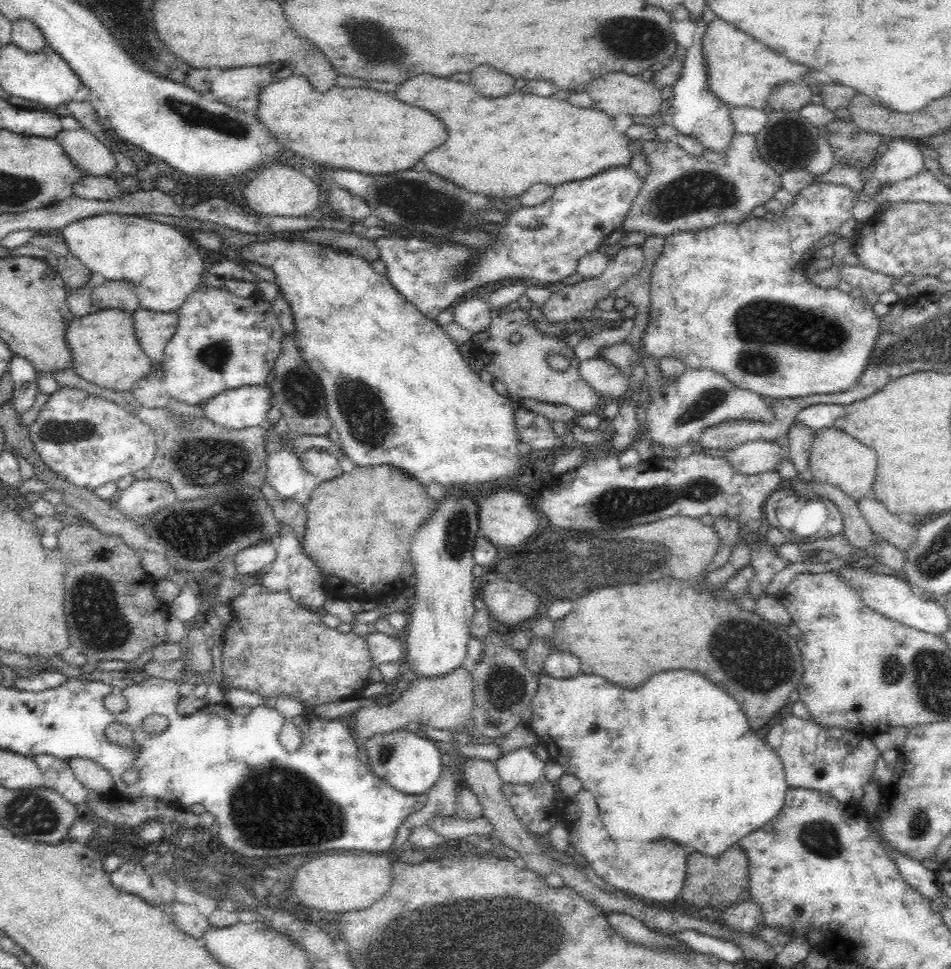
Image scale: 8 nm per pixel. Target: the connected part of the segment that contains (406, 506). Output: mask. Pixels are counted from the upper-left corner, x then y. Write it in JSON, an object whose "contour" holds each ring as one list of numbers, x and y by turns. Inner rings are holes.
{"contour":[[382,464,370,468,355,467,350,474,343,473,336,480,319,483,304,506,307,520,304,526,306,532,301,546,302,553,318,565,328,584,356,586,361,590,356,595,360,595,361,598,367,597,367,602,376,602,378,590,382,590,382,586,386,586,386,596,390,596,402,592,402,581,411,580,414,575,413,564,410,562,412,540,416,538,416,529,431,517,437,504,428,497,425,486,416,478,400,468]]}

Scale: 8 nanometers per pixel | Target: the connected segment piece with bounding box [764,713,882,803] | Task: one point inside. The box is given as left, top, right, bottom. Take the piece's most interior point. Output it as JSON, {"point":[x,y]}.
{"point":[811,758]}

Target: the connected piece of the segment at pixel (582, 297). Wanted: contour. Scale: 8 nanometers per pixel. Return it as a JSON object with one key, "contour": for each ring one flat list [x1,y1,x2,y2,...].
{"contour":[[628,244,620,250,615,249,610,255,607,269,599,277,582,280,573,285,566,285,553,292,541,307,542,315,550,323,582,320,588,311,592,312,600,309,598,307,600,301,613,295,613,292,618,290,624,282,632,278,634,274,638,274,644,268,645,260,643,244]]}

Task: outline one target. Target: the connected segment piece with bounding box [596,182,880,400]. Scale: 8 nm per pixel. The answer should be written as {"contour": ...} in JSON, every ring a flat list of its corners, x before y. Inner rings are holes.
{"contour":[[812,183,802,188,800,192,793,195,794,202,792,206,784,209,781,215,763,216,746,218,742,222,722,222,710,228,702,228,702,230,684,230,682,232,674,232,665,237,664,246,658,254,658,258,654,260,652,272,650,272,650,304,648,306,648,324,641,338,642,344,634,347,627,341,624,343,610,344,610,346,602,346,598,350,596,357,602,357,604,361,610,363,614,367,618,367,622,373,631,376,631,370,634,365,645,362,652,362,656,359,660,360,668,357,678,357,682,359,684,365,690,369,710,369,716,373,720,373,738,389,744,391,752,391,758,393,763,398,772,399,794,399,804,398,804,396,812,396,812,394,832,394,848,390,852,384,858,382,862,368,868,361,868,354,872,352,873,342,876,342,878,334,880,334,880,317,874,315,872,305,864,302,860,298,860,293,843,292,834,290,833,288,820,288,804,275,804,269,811,263,811,258,817,253,814,252,813,246,824,237,831,235,838,236,840,226,850,218,854,218,853,210,859,202,859,196,856,191,850,189,846,185,834,185,832,183]]}

